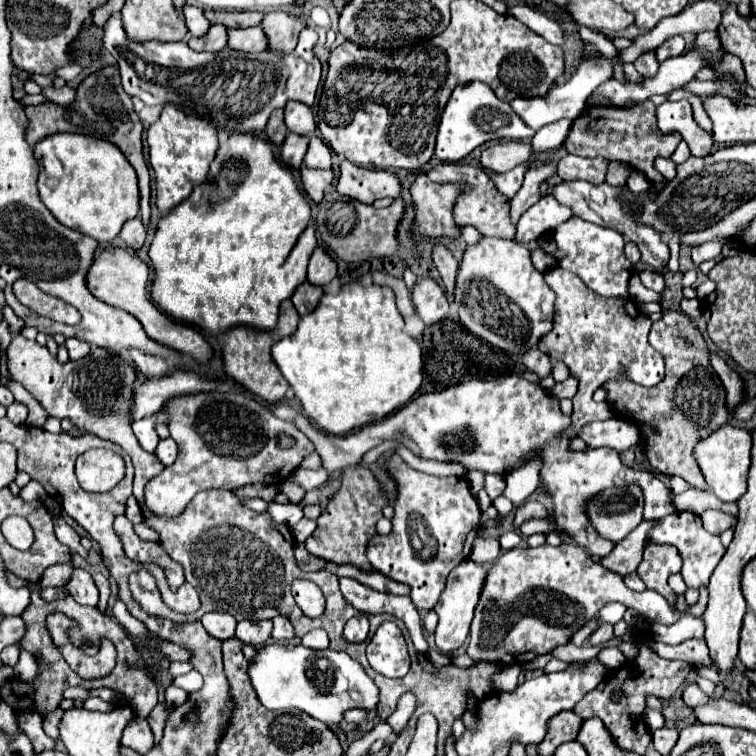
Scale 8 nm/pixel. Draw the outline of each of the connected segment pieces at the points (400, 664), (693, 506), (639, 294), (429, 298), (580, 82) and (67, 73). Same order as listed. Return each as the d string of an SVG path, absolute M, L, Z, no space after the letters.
M392 622L382 624L378 634L374 634L366 648L366 656L370 666L388 678L402 678L408 674L410 654L406 640L400 628Z
M690 488L682 494L672 494L672 504L676 504L678 510L690 510L694 514L700 514L702 510L724 510L730 514L738 512L736 504L724 504L722 500L716 500L716 496L712 496L712 492L700 492L696 488Z
M632 274L632 278L630 278L630 296L636 302L662 302L662 296L656 294L654 290L648 290L646 286L642 286L642 282L636 274Z
M424 278L414 286L412 302L414 302L418 316L424 320L426 326L432 326L444 320L448 314L446 294L432 278Z
M600 58L596 62L582 62L576 70L576 74L566 82L566 84L560 84L560 86L554 86L548 94L544 96L536 96L536 98L516 98L510 102L512 110L524 120L524 124L528 124L528 128L532 130L538 130L542 128L544 124L552 124L556 120L562 120L562 118L568 118L568 120L574 120L582 114L584 106L586 106L586 98L606 80L612 78L612 60L608 58Z
M74 63L56 70L53 75L54 77L64 78L64 80L68 82L76 78L81 72L82 67L79 64Z

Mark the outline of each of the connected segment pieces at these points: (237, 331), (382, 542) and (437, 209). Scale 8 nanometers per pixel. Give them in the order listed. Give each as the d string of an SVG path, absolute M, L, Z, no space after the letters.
M284 300L280 304L278 326L272 332L258 332L248 326L238 326L238 328L232 328L226 334L222 334L222 358L224 358L226 376L232 378L234 382L242 384L244 388L248 388L252 394L264 398L270 404L280 402L288 390L288 382L280 374L280 370L276 368L272 354L270 354L270 346L276 344L276 340L282 340L284 336L290 336L292 332L296 332L298 320L300 320L300 316L298 316L296 308L292 306L292 302Z
M398 454L392 456L388 468L398 482L392 534L372 538L368 544L368 560L378 572L384 572L384 576L408 584L412 588L410 598L418 610L430 610L444 592L452 568L470 556L482 514L464 478L422 474L406 466Z
M422 172L416 176L416 180L410 186L410 194L412 194L412 204L414 204L414 222L412 222L412 236L430 236L434 240L438 240L440 236L450 236L456 238L462 234L462 226L458 226L454 222L454 204L458 200L458 196L462 194L464 184L436 184L432 180L428 180L428 176Z

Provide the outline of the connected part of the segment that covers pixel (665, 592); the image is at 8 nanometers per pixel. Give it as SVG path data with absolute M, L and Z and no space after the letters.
M648 544L636 574L642 578L646 588L660 592L672 604L672 608L676 608L676 594L668 586L668 576L678 574L680 564L680 554L670 544Z

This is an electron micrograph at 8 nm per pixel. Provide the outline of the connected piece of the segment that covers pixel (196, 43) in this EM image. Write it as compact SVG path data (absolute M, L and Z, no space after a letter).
M210 26L210 30L200 38L190 38L188 46L196 52L220 52L226 46L226 28L224 26Z

